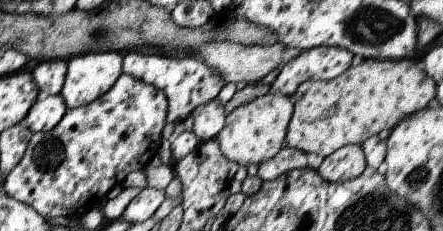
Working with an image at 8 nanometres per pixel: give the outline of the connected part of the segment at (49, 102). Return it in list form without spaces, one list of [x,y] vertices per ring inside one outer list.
[[[60,94],[41,95],[36,99],[34,106],[30,108],[30,112],[26,114],[23,121],[33,133],[48,132],[64,118],[67,109]]]

